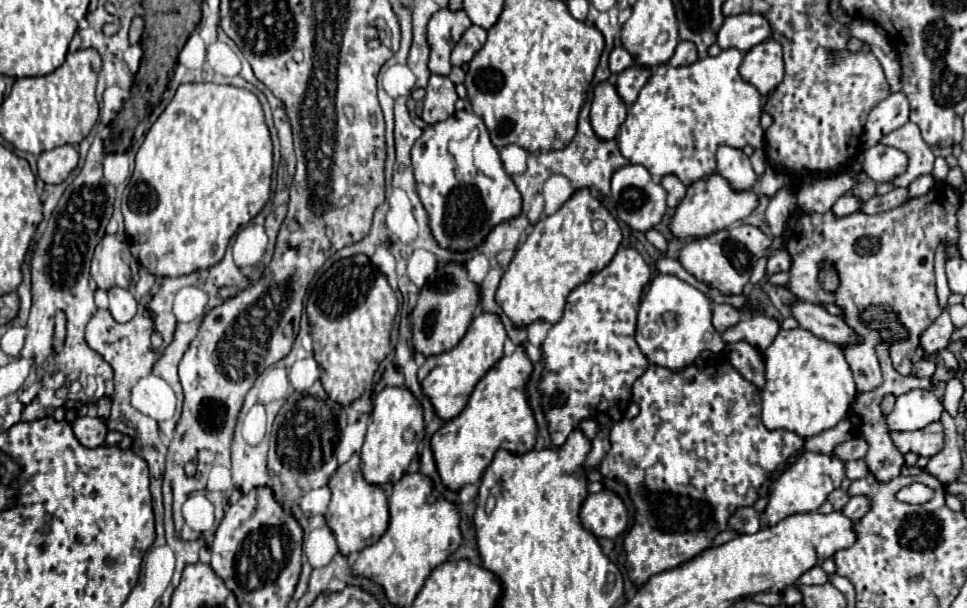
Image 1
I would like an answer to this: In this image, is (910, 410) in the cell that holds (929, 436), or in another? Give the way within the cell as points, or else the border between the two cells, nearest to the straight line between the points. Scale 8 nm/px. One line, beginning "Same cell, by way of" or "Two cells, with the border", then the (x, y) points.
Two cells, with the border (890, 431), (921, 430), (921, 428), (925, 428), (925, 426), (928, 426), (929, 424), (931, 424), (931, 422), (940, 421)

